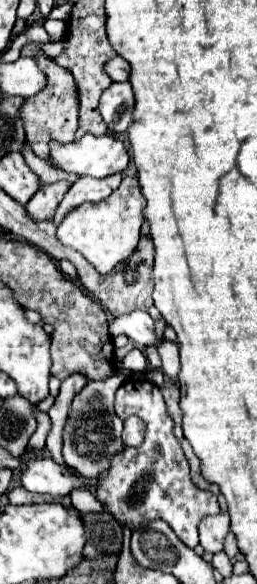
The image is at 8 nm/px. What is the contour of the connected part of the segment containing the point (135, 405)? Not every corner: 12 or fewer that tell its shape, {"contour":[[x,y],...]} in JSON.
{"contour":[[127,380],[115,414],[145,422],[97,500],[135,530],[163,520],[185,546],[221,508],[191,482],[161,390]]}

